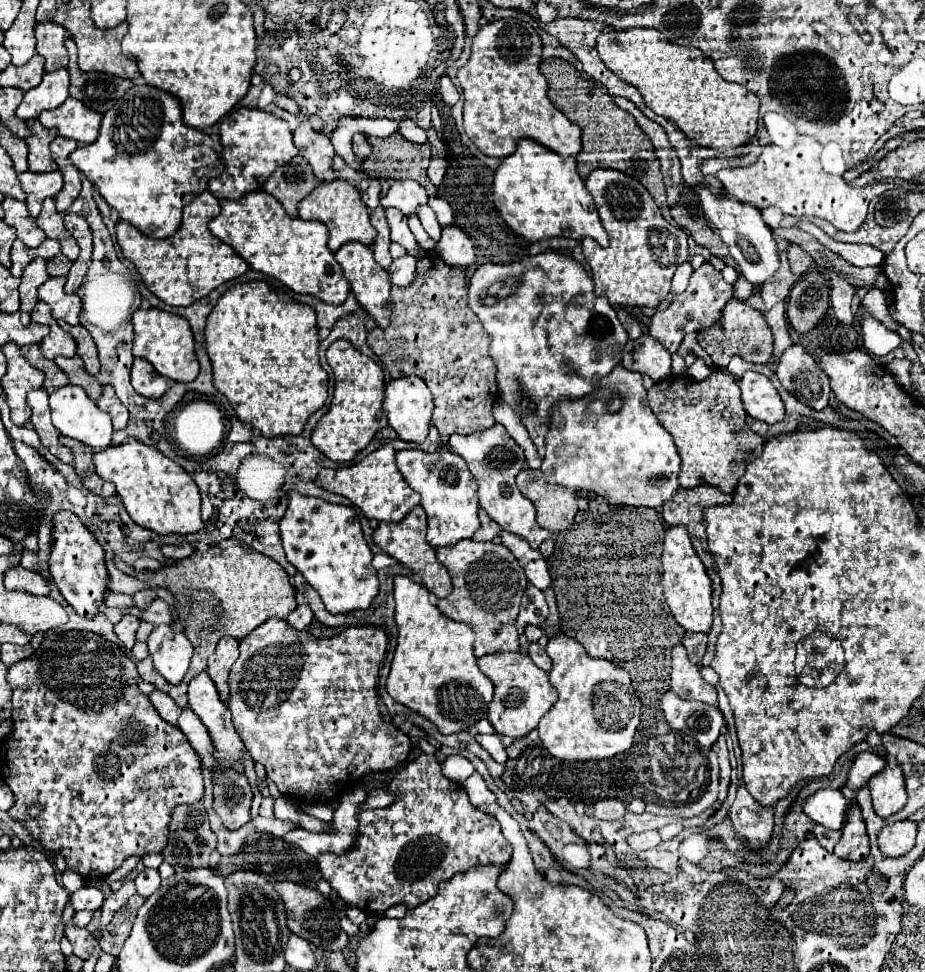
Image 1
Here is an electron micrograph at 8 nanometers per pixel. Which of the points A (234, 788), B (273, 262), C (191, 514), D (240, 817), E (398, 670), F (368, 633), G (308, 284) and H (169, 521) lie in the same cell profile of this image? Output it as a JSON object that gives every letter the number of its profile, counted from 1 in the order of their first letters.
{"A":1,"B":2,"C":3,"D":1,"E":4,"F":5,"G":2,"H":3}

